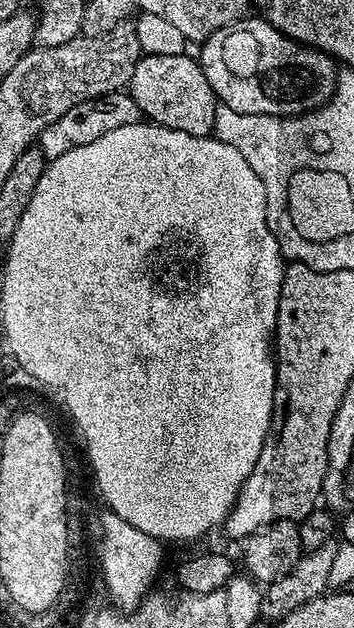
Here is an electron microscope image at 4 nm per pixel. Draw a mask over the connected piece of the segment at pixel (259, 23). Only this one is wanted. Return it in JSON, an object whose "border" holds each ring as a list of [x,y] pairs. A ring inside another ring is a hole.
{"border":[[[257,17],[222,27],[201,43],[200,65],[219,103],[245,114],[289,116],[305,114],[330,101],[338,83],[335,59],[285,37],[265,17]]]}

